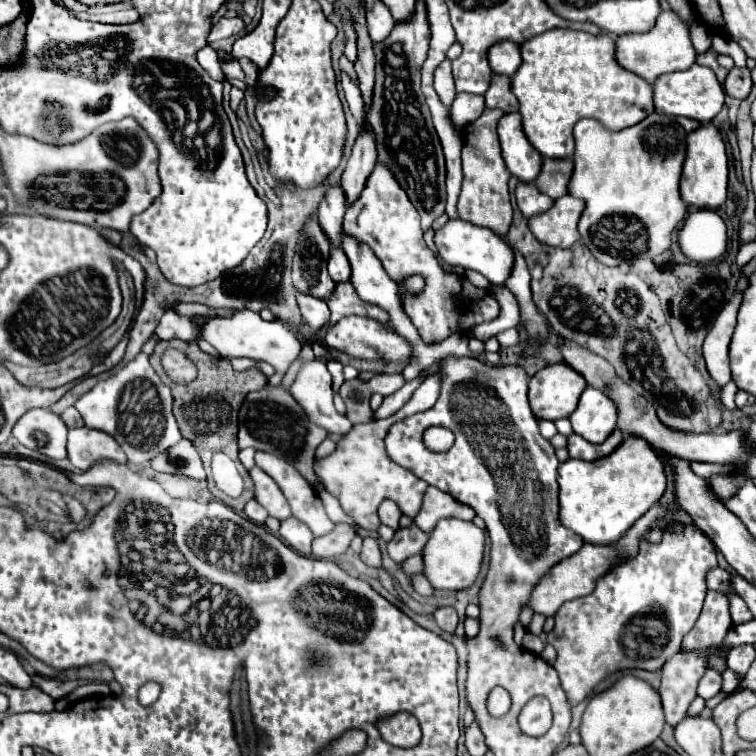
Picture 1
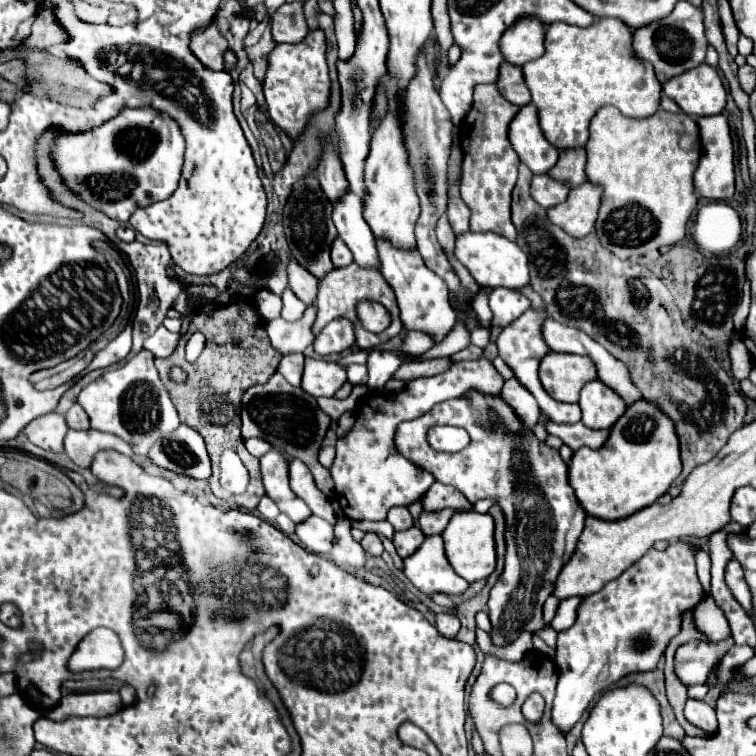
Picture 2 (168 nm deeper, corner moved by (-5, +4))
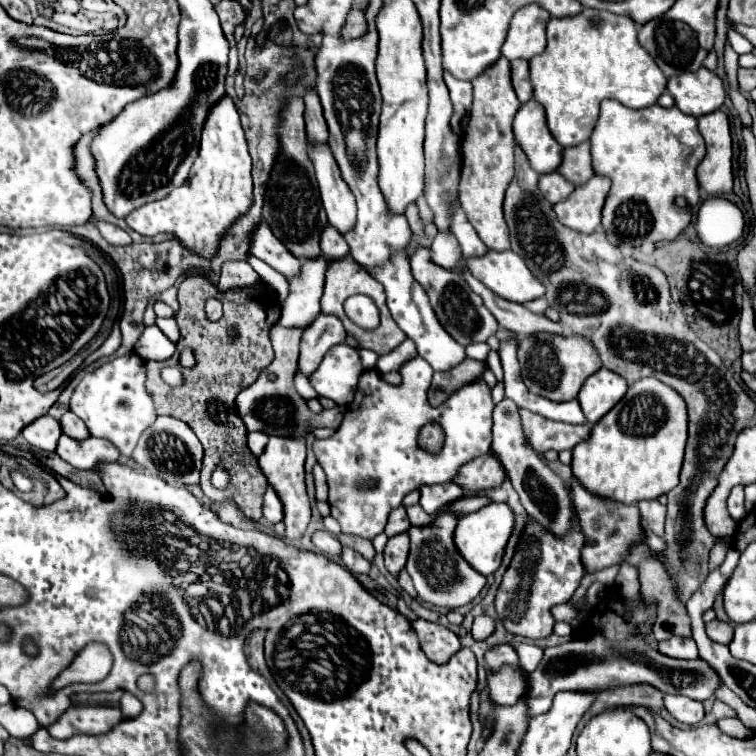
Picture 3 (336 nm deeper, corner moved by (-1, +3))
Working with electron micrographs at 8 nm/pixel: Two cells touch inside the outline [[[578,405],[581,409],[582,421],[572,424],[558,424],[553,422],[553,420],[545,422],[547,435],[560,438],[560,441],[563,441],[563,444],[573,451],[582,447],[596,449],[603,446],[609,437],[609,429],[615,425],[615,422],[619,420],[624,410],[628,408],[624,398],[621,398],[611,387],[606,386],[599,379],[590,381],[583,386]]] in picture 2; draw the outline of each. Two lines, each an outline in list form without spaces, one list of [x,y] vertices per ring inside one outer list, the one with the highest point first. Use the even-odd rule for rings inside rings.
[[[599,379],[583,386],[578,405],[583,424],[594,430],[610,429],[628,408],[624,398]]]
[[[553,420],[545,422],[547,435],[556,436],[571,450],[579,450],[582,447],[591,449],[600,448],[609,437],[609,429],[594,430],[583,424],[583,421],[572,424],[558,424]]]

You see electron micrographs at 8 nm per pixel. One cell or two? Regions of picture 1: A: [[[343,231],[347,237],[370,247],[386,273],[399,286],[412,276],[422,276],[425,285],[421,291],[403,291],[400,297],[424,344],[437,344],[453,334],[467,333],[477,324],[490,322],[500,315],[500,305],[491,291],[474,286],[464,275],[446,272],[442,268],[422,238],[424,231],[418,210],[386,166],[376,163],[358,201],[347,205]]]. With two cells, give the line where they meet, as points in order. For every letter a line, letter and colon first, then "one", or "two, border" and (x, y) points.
A: one

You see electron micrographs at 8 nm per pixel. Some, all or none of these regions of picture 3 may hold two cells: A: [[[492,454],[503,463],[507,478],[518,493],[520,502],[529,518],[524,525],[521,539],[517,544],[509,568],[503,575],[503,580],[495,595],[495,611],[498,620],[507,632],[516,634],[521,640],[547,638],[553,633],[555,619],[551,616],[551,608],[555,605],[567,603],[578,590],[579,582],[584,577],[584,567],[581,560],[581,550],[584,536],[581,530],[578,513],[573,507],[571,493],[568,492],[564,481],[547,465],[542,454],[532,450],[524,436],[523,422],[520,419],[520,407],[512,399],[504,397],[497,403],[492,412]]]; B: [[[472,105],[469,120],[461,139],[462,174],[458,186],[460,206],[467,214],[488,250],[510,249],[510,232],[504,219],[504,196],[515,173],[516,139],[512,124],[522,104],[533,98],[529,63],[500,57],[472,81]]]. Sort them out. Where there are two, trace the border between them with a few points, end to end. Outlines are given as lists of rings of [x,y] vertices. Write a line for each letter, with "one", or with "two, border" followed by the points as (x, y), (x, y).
A: two, border (573, 507), (569, 521), (570, 527), (561, 536), (552, 533), (543, 524), (529, 516)
B: two, border (510, 61), (509, 75), (511, 86), (521, 104)

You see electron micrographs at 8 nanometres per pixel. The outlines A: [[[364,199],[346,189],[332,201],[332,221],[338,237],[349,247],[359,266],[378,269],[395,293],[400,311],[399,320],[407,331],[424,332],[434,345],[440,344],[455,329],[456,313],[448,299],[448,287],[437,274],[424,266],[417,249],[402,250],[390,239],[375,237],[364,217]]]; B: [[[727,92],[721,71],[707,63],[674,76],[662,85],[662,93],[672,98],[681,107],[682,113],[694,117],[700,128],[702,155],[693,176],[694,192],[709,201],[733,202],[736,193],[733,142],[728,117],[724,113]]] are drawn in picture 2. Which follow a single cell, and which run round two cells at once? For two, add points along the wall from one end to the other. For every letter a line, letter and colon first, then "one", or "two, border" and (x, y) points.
A: two, border (375, 237), (374, 243), (378, 256), (378, 269)
B: two, border (723, 113), (697, 116), (695, 118)

